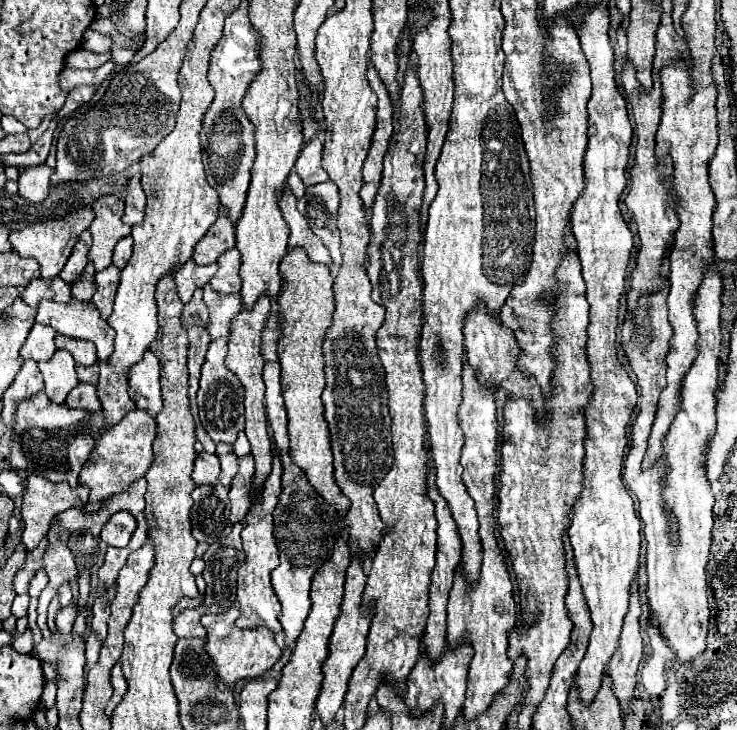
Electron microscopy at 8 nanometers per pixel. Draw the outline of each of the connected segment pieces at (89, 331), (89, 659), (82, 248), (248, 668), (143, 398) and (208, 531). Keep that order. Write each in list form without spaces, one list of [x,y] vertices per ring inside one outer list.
[[[42,300],[36,322],[52,326],[58,334],[64,336],[92,340],[98,348],[100,360],[108,360],[114,351],[115,331],[106,320],[102,320],[94,304],[84,304],[78,300],[70,300],[68,304]]]
[[[92,632],[88,638],[86,638],[85,642],[85,657],[86,657],[86,664],[85,664],[85,674],[94,667],[96,664],[99,653],[102,647],[102,642],[98,640],[98,636]]]
[[[86,230],[86,232],[80,236],[80,240],[76,242],[76,246],[74,246],[74,250],[72,250],[66,266],[64,266],[64,270],[60,272],[60,276],[62,276],[64,282],[72,284],[72,282],[78,280],[78,276],[80,276],[82,270],[84,270],[84,266],[88,264],[86,254],[88,254],[90,244],[92,244],[92,238],[90,238],[90,232]]]
[[[232,606],[224,614],[206,614],[202,618],[202,626],[208,632],[208,636],[206,636],[206,652],[210,654],[212,662],[216,664],[218,678],[226,686],[232,686],[236,680],[246,678],[246,676],[262,676],[282,656],[282,648],[276,644],[276,638],[272,634],[272,630],[268,630],[268,628],[240,630],[234,624],[238,616],[240,616],[240,610],[236,606]]]
[[[146,352],[144,358],[128,370],[128,392],[138,410],[156,416],[162,410],[160,394],[160,364],[154,352]]]
[[[214,484],[214,486],[196,486],[192,492],[192,536],[198,542],[216,542],[228,536],[232,530],[230,524],[230,500],[228,500],[228,486]]]

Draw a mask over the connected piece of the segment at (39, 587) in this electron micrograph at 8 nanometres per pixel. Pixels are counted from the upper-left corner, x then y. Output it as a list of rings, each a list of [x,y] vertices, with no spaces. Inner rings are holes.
[[[43,569],[39,570],[30,581],[28,586],[28,594],[30,594],[30,596],[40,596],[40,592],[44,590],[47,583],[48,576],[46,572]]]

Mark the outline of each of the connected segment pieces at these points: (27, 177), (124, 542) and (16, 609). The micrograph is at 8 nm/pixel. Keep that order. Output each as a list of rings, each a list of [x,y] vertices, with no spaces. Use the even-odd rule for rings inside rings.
[[[46,164],[40,166],[30,166],[20,170],[20,196],[30,200],[30,202],[42,202],[48,196],[48,188],[50,188],[50,176],[52,176],[52,168]]]
[[[118,512],[104,524],[100,538],[108,546],[124,548],[124,546],[128,546],[134,528],[136,528],[136,520],[132,518],[132,514],[130,512]]]
[[[28,594],[17,595],[12,604],[12,614],[18,619],[27,616],[30,596]]]

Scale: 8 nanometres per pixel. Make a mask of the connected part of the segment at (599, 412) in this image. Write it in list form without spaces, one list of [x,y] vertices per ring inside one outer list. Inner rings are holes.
[[[606,2],[590,6],[590,10],[582,16],[582,24],[576,30],[580,38],[580,48],[590,64],[590,78],[592,78],[592,96],[588,102],[588,146],[584,154],[584,192],[572,206],[572,232],[578,240],[578,256],[582,262],[582,276],[586,280],[586,300],[590,304],[590,324],[588,324],[588,364],[592,366],[592,386],[594,392],[584,406],[586,418],[586,440],[584,440],[584,492],[580,492],[574,508],[572,508],[572,526],[568,528],[570,544],[574,548],[574,560],[578,568],[578,578],[582,584],[582,592],[586,604],[590,608],[592,620],[592,634],[590,644],[586,650],[584,660],[578,668],[578,684],[580,684],[580,700],[590,704],[596,692],[602,686],[604,668],[608,666],[612,654],[618,648],[618,636],[622,630],[622,618],[628,612],[628,598],[630,598],[630,584],[636,578],[638,570],[638,550],[640,550],[640,518],[634,514],[634,504],[630,492],[622,480],[622,468],[626,458],[626,428],[632,418],[636,406],[636,388],[622,364],[616,358],[616,326],[618,326],[618,304],[620,294],[624,290],[626,268],[632,252],[632,232],[628,230],[620,208],[618,198],[626,188],[626,164],[628,164],[628,146],[632,140],[632,126],[626,114],[626,102],[616,88],[614,82],[614,52],[608,38],[608,8]]]

